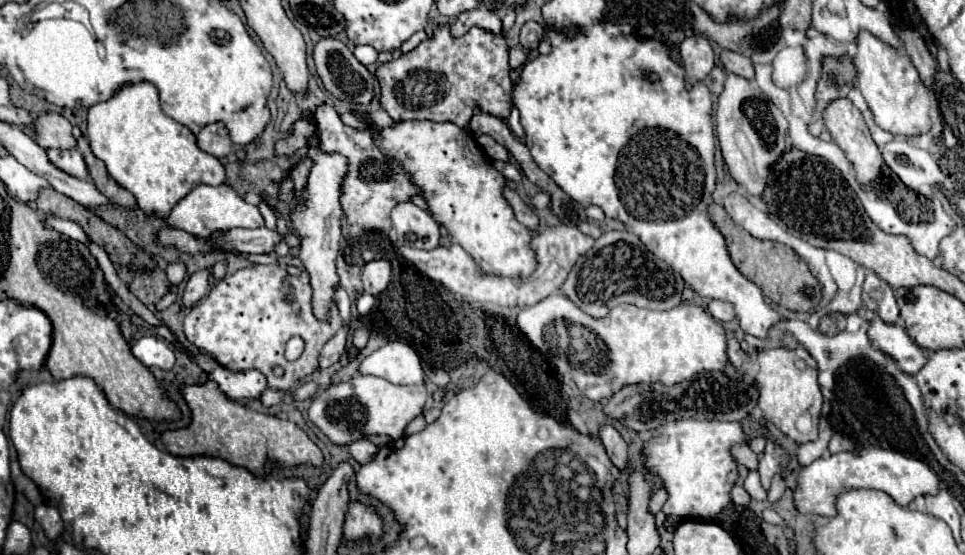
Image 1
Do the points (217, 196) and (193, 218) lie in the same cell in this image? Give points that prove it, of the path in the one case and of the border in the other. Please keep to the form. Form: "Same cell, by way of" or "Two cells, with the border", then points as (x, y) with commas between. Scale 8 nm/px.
Same cell, by way of (210, 210)

